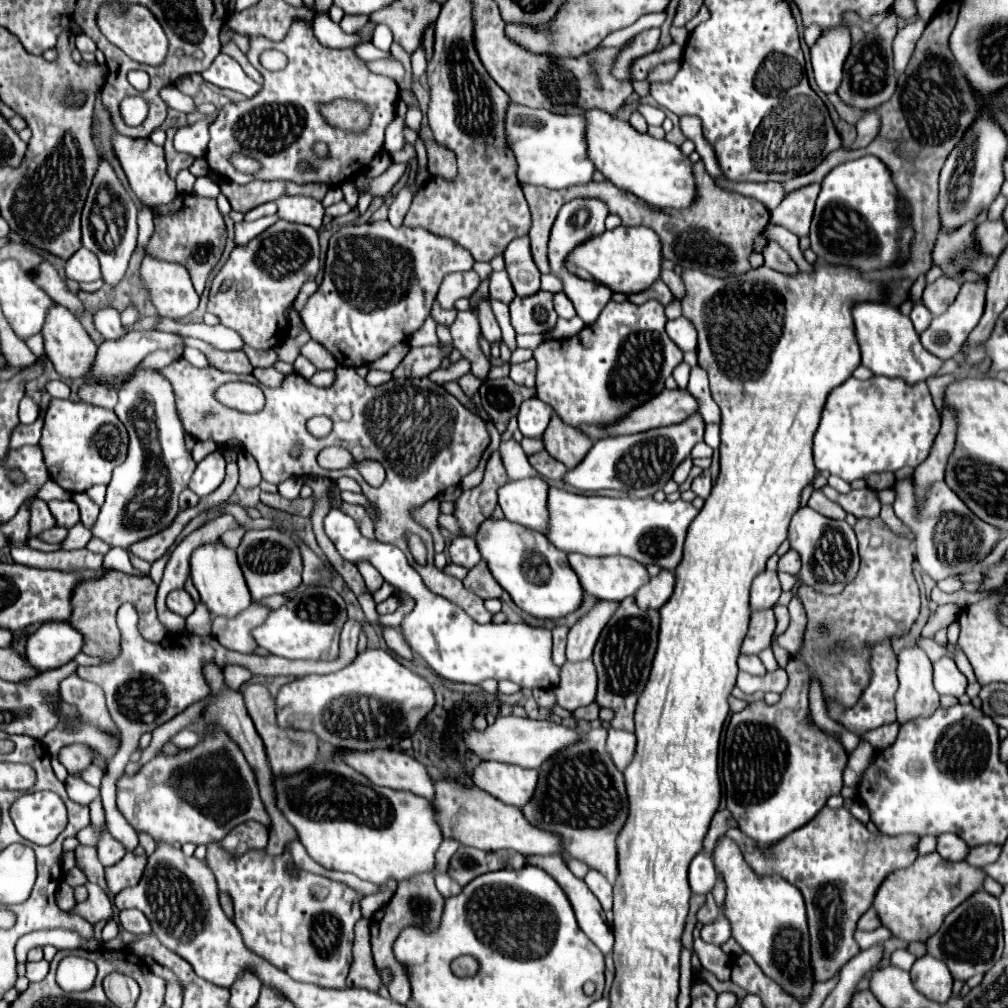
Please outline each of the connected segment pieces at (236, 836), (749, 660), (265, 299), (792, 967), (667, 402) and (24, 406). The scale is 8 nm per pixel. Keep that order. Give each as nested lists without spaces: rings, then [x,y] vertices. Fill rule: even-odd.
[[[244,822],[240,826],[236,826],[234,830],[230,830],[226,834],[226,838],[222,838],[224,848],[240,854],[248,848],[264,848],[268,844],[268,828],[260,822]]]
[[[740,656],[737,664],[740,670],[744,670],[748,674],[754,674],[754,676],[764,676],[766,674],[766,668],[764,668],[764,664],[760,662],[758,656]]]
[[[278,220],[248,244],[232,250],[228,262],[212,282],[208,312],[216,314],[224,326],[236,330],[248,346],[260,350],[274,348],[282,344],[282,336],[288,332],[288,310],[302,284],[316,280],[318,272],[318,232],[304,224]]]
[[[726,836],[714,850],[714,864],[726,882],[724,914],[732,924],[732,936],[748,952],[762,972],[784,992],[806,1002],[816,984],[810,960],[810,936],[806,906],[800,890],[780,876],[756,876],[742,858],[740,848]]]
[[[682,388],[676,390],[662,390],[658,396],[648,400],[644,408],[636,408],[620,428],[612,428],[612,432],[604,432],[604,436],[596,436],[596,432],[588,432],[592,440],[600,440],[606,436],[616,436],[616,434],[638,434],[646,432],[652,428],[662,428],[662,426],[672,426],[684,422],[688,416],[698,412],[698,400]]]
[[[24,396],[20,402],[20,422],[22,424],[34,422],[38,418],[38,412],[40,412],[40,406],[30,396]]]

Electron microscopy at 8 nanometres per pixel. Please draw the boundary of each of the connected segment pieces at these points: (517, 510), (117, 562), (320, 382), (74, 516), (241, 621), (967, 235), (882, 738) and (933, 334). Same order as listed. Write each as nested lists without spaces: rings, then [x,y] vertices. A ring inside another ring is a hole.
[[[540,478],[504,484],[504,488],[498,492],[498,504],[506,520],[546,534],[550,522],[548,488],[550,486]]]
[[[110,548],[108,554],[104,554],[104,568],[106,570],[122,570],[126,574],[138,576],[138,572],[132,568],[128,552],[122,548]]]
[[[318,370],[318,372],[310,378],[310,382],[312,382],[314,386],[322,386],[322,388],[332,386],[334,380],[336,380],[336,372],[334,372],[334,370]]]
[[[50,500],[48,508],[60,526],[72,528],[80,520],[80,514],[78,514],[74,500]]]
[[[254,602],[236,620],[214,618],[212,620],[212,634],[226,648],[236,650],[236,652],[252,654],[258,648],[258,644],[252,636],[252,630],[258,628],[268,618],[268,614],[270,614],[268,606],[262,606],[262,604]]]
[[[982,210],[974,220],[962,224],[956,230],[946,230],[940,224],[940,232],[932,250],[932,262],[942,268],[946,278],[958,280],[966,270],[988,276],[994,270],[996,258],[980,250],[974,234],[978,224],[984,220],[988,220],[988,210]]]
[[[894,722],[890,726],[884,726],[884,728],[876,728],[872,732],[866,732],[862,736],[862,740],[868,742],[868,744],[872,744],[876,750],[884,750],[884,748],[888,748],[888,746],[894,744],[894,740],[898,736],[898,728],[900,728],[900,724]]]
[[[964,282],[962,288],[960,288],[960,294],[956,296],[956,300],[948,306],[948,310],[942,314],[942,316],[936,316],[932,320],[932,324],[920,334],[920,340],[922,340],[922,346],[942,358],[942,360],[948,360],[952,356],[956,356],[960,350],[962,350],[962,344],[968,336],[968,332],[972,332],[972,328],[980,322],[980,316],[984,312],[984,284],[986,282]]]

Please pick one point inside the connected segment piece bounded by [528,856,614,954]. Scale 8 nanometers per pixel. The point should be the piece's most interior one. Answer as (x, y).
(589, 913)

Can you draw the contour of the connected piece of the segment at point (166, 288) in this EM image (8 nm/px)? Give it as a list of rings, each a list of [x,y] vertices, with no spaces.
[[[146,256],[140,266],[140,280],[160,316],[178,320],[198,308],[198,294],[190,282],[188,270],[180,264]]]

